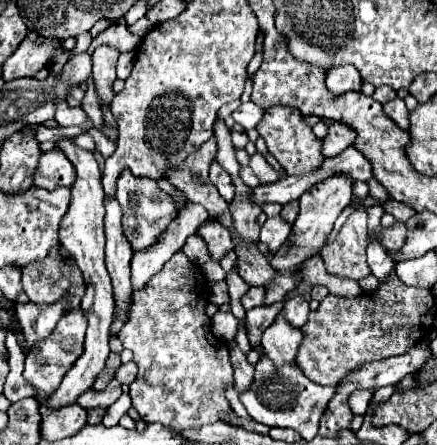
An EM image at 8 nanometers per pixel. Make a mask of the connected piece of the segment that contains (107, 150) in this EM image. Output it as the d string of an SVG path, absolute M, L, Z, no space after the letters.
M95 127L91 128L87 133L92 136L97 150L104 156L104 158L108 158L114 153L116 149L115 143L108 140L107 137L105 137Z

